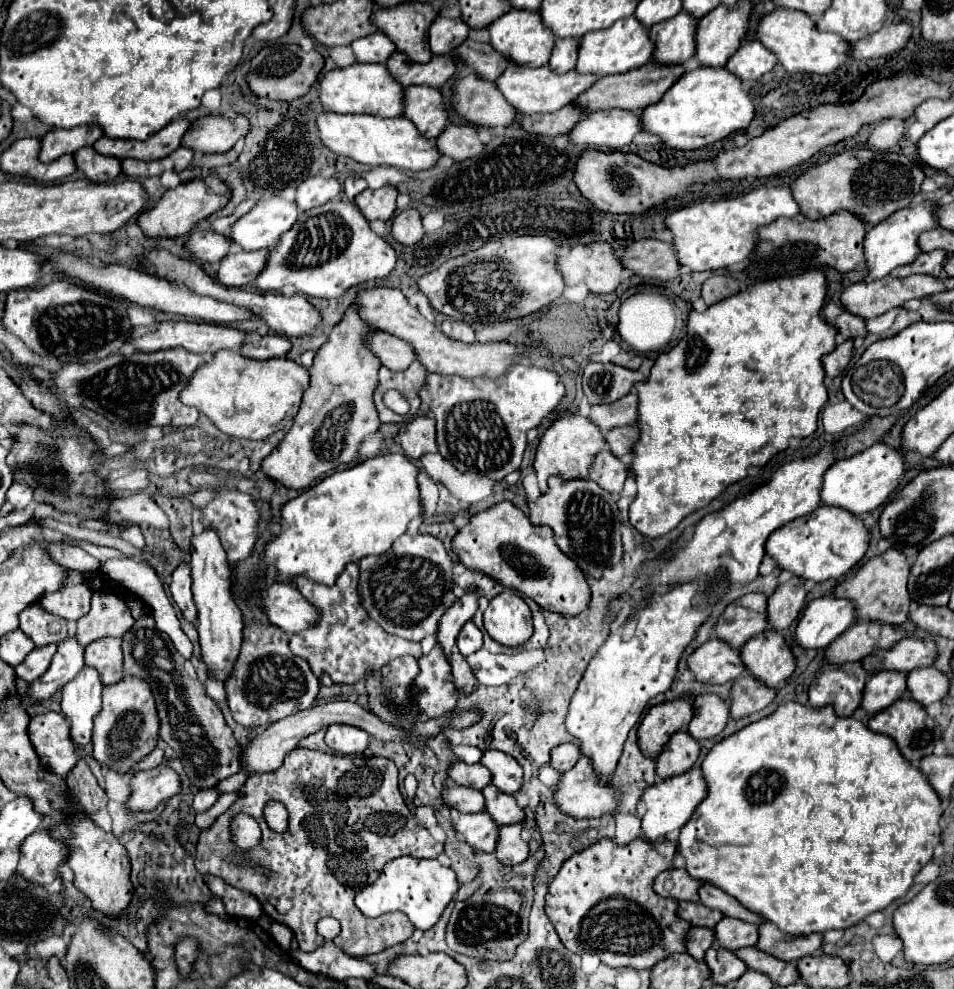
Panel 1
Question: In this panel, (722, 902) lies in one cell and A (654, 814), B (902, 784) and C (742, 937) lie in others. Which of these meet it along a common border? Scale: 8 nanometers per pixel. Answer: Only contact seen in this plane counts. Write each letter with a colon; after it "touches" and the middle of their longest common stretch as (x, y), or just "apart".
A: apart
B: touches (735, 898)
C: touches (741, 919)

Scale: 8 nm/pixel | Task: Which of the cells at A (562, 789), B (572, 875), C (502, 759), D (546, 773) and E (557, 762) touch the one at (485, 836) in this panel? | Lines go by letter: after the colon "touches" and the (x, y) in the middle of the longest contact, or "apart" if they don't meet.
A: apart
B: apart
C: apart
D: apart
E: apart

